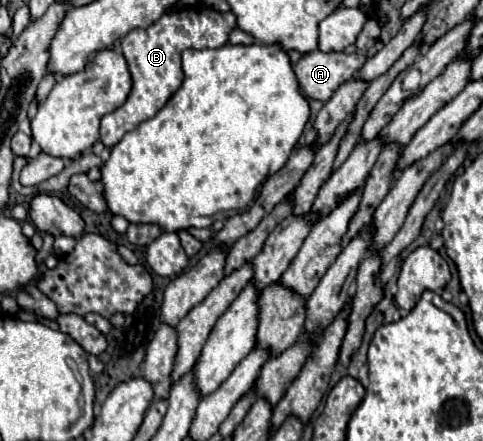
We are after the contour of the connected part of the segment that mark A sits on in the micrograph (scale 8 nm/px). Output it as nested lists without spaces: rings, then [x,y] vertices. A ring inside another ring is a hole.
[[[368,19],[368,21],[374,23],[374,25],[370,27],[370,23],[366,23],[364,31],[362,31],[360,37],[358,37],[358,49],[356,49],[356,53],[352,53],[352,55],[346,55],[346,53],[322,53],[322,51],[316,49],[316,51],[312,51],[312,53],[306,53],[306,55],[294,65],[294,73],[296,73],[296,77],[298,77],[298,85],[300,85],[300,89],[302,89],[302,93],[304,93],[306,97],[318,99],[318,101],[326,103],[342,83],[350,81],[350,79],[356,75],[356,71],[358,71],[358,69],[364,65],[364,61],[366,61],[366,51],[368,51],[368,47],[372,47],[374,41],[376,41],[376,37],[378,37],[376,31],[374,31],[376,21],[374,21],[374,19]]]

